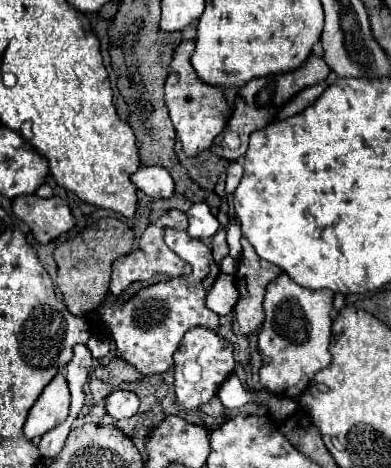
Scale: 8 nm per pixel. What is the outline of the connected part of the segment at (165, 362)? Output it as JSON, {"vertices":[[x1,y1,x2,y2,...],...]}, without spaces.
{"vertices":[[171,228,164,230,163,240,171,250,191,265,191,274,147,286,125,304,103,304,93,316,93,328,101,334,111,334,117,342,119,358,133,364,145,376,163,374,173,366,173,352,177,350,187,330,195,326,219,326,219,316,205,308,205,294,221,272,213,260,211,248,203,242,197,242,195,238,189,238,186,231]]}

